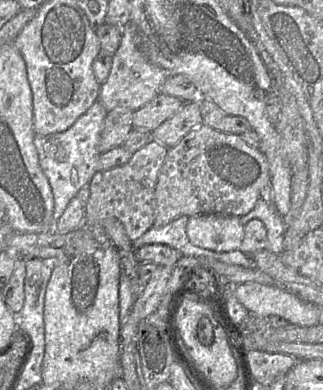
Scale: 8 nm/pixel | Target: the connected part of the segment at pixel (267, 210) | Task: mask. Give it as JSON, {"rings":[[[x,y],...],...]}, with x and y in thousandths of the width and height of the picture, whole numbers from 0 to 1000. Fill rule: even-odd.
{"rings":[[[805,505],[789,531],[768,549],[743,556],[743,567],[752,577],[780,562],[802,562],[824,582],[824,638],[867,654],[879,644],[882,577],[873,556],[854,541],[851,528],[824,521]]]}

